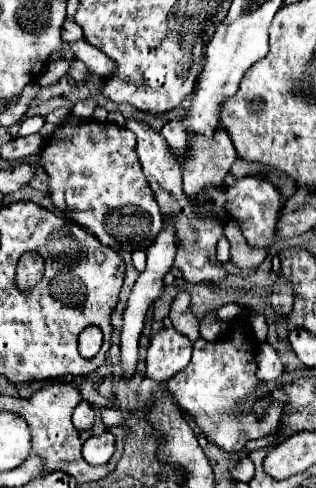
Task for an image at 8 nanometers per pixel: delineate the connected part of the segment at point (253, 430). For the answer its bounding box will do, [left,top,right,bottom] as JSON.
[168,329,280,451]

